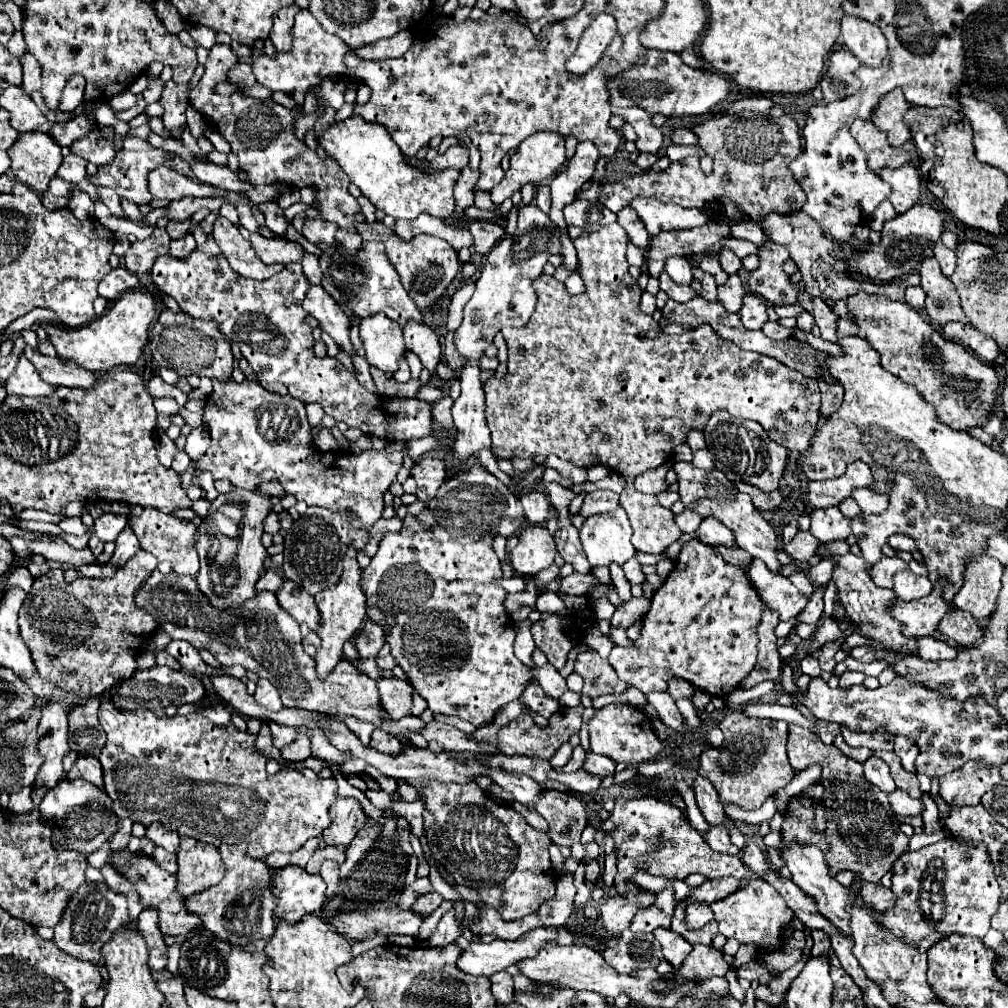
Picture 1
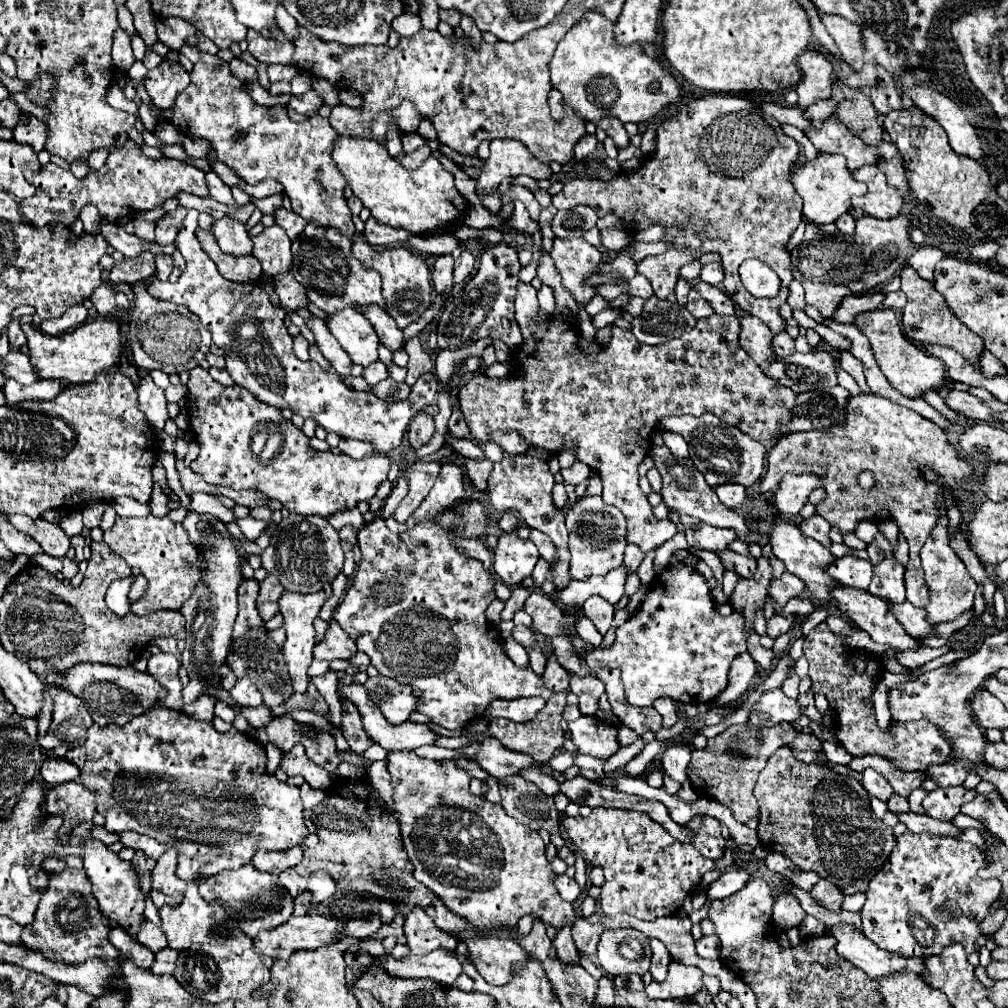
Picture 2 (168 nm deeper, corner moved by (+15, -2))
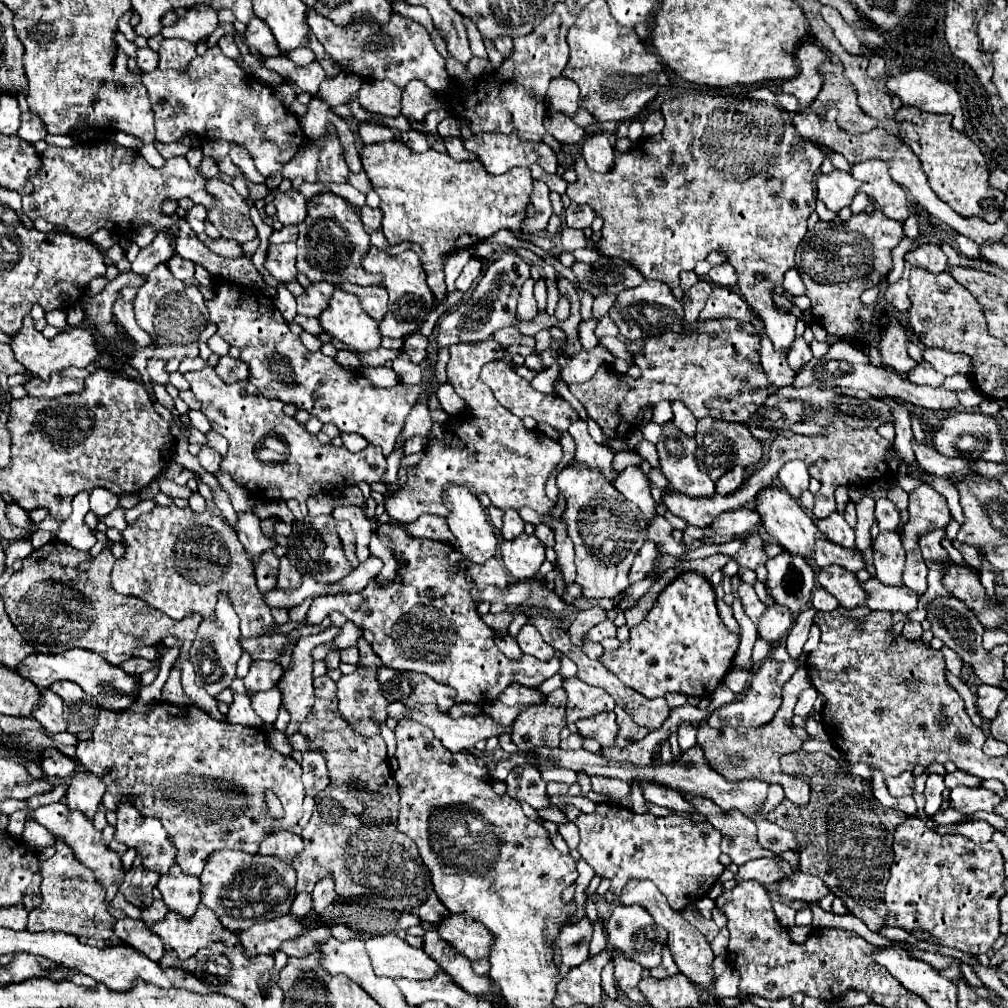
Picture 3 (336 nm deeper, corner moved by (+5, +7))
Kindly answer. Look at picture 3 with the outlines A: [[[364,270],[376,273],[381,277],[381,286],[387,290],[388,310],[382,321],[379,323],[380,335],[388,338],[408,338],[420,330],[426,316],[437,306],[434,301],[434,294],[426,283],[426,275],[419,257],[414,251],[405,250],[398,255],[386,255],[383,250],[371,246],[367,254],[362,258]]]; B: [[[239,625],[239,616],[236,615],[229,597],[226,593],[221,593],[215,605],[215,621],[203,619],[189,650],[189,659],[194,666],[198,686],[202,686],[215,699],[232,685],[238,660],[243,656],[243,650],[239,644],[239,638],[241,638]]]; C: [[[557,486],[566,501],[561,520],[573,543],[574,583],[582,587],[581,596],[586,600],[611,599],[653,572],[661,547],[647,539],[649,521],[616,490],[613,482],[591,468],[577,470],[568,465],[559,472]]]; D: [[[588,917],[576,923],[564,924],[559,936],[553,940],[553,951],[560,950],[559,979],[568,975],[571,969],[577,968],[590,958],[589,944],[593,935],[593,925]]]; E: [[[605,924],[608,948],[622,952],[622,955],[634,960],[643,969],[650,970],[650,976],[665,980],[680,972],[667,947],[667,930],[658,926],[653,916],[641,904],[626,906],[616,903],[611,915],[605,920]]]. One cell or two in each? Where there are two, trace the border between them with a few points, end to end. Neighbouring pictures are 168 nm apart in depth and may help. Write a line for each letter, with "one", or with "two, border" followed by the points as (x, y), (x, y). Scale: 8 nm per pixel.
A: one
B: one
C: two, border (647, 539), (633, 558), (628, 573), (630, 583)
D: one
E: two, border (666, 947), (662, 949), (659, 963), (649, 969)

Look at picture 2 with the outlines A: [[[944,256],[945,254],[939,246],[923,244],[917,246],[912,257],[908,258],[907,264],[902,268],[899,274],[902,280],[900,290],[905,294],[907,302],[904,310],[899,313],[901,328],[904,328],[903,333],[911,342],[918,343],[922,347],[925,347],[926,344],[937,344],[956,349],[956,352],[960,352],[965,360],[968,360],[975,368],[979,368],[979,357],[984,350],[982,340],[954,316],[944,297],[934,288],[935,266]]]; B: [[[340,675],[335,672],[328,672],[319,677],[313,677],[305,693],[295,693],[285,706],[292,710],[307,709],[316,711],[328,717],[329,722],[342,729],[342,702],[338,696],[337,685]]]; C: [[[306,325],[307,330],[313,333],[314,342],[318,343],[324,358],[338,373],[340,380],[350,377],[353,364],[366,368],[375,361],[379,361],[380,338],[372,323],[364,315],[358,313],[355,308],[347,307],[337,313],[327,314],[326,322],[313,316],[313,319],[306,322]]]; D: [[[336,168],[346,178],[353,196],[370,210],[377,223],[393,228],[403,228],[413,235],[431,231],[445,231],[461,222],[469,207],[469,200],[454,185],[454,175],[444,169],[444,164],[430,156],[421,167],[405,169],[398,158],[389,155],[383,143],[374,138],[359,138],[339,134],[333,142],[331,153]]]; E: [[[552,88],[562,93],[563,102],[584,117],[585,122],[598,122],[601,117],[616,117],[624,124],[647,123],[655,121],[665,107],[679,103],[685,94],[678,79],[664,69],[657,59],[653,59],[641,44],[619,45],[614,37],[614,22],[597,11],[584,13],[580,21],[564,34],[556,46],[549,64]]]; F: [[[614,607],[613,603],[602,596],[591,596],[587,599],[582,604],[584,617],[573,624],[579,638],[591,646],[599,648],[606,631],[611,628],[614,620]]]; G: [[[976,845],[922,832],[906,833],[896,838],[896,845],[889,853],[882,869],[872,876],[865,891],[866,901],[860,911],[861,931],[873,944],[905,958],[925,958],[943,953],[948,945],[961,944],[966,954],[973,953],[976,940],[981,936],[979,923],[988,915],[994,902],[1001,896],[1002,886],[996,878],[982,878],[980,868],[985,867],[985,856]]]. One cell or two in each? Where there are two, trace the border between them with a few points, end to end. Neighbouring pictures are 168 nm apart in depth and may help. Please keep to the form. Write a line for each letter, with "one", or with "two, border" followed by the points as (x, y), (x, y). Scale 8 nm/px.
A: two, border (907, 264), (923, 278), (932, 282)
B: two, border (311, 681), (327, 705), (328, 716)
C: two, border (325, 322), (328, 331), (348, 355), (352, 364)
D: one
E: one
F: two, border (584, 616), (587, 616), (603, 635)
G: one

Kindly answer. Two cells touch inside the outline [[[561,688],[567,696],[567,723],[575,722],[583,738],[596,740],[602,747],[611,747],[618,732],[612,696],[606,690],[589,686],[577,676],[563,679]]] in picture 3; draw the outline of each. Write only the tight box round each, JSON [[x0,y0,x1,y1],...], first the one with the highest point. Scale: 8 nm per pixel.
[[561,676,615,724],[577,711,618,747]]

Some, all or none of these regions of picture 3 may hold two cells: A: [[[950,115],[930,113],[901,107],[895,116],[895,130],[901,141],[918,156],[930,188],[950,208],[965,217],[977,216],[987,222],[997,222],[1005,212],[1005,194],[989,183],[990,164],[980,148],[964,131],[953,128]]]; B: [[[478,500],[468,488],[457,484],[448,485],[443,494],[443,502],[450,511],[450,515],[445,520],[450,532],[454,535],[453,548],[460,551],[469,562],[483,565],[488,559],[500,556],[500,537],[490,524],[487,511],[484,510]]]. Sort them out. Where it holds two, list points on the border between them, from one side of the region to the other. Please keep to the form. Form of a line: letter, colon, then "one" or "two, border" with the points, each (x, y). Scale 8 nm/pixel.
A: one
B: one

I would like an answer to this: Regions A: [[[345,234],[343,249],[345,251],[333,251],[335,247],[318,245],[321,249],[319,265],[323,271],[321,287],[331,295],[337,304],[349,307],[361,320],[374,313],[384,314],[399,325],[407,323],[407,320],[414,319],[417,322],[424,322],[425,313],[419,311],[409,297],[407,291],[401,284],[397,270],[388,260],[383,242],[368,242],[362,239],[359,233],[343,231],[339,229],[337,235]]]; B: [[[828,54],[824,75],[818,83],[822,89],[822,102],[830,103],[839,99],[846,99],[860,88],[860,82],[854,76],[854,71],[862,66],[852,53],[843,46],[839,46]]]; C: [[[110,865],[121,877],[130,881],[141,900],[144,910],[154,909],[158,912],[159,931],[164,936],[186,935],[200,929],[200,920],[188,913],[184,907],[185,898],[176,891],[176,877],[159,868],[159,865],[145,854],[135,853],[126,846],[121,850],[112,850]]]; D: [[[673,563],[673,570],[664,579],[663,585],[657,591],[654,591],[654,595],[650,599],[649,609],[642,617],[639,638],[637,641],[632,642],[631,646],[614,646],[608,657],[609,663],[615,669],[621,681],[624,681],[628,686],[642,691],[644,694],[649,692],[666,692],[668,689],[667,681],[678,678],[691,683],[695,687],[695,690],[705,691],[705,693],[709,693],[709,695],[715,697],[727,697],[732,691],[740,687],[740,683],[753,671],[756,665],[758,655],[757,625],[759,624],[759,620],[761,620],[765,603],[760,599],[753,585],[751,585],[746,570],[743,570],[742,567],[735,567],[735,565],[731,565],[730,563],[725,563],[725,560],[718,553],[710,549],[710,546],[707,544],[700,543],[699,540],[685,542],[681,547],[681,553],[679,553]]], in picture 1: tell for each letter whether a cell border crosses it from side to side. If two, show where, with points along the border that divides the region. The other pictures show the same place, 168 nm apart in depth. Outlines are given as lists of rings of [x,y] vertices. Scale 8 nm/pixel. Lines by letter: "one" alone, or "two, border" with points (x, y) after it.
A: one
B: one
C: one
D: one

